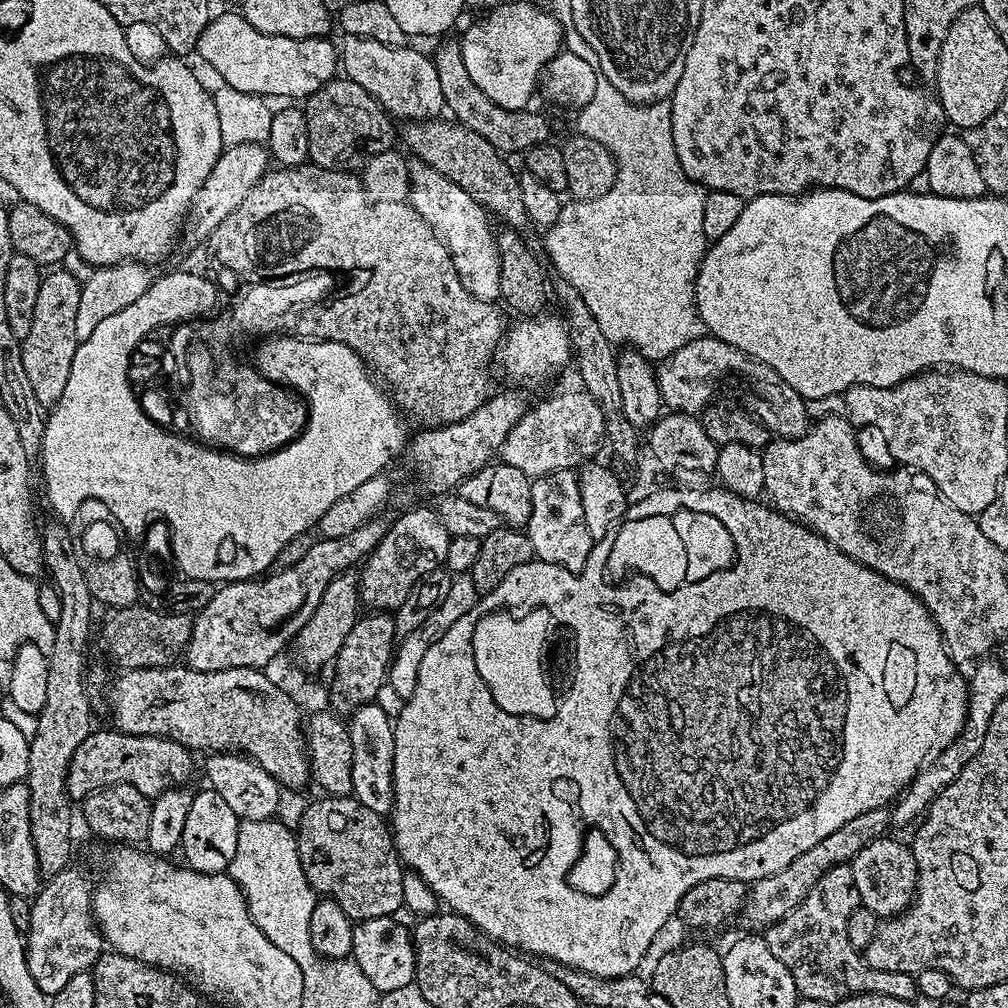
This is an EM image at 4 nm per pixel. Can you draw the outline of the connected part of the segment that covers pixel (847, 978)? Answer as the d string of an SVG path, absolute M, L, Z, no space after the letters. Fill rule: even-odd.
M840 864L828 870L790 914L765 929L764 941L773 951L774 958L786 966L786 970L794 979L796 991L802 998L817 999L830 1006L835 1005L840 1000L845 1000L846 997L856 996L858 993L886 994L887 997L915 1001L918 996L916 982L909 973L874 970L864 960L857 948L851 945L849 938L847 938L846 922L860 905L858 890L854 885L850 867L846 864Z

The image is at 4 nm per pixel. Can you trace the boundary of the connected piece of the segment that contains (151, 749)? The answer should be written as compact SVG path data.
M93 730L74 754L68 766L66 787L73 801L83 801L91 792L109 788L111 784L132 784L149 798L161 796L166 790L187 785L192 776L189 749L163 736L132 736L129 732Z

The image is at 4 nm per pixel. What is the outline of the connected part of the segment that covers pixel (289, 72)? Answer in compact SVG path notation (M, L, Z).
M239 11L224 12L221 16L213 15L209 19L206 30L202 30L202 38L198 45L198 56L201 56L218 75L223 83L234 90L242 90L246 94L273 98L272 96L289 96L289 101L300 102L313 96L323 84L330 83L338 72L338 48L328 38L286 38L274 34L262 34L262 30L254 30L250 22Z

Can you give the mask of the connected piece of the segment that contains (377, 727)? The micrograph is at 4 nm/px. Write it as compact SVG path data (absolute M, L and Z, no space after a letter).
M375 702L361 704L353 712L347 723L353 749L353 757L349 761L351 793L373 812L386 816L393 806L394 724Z

